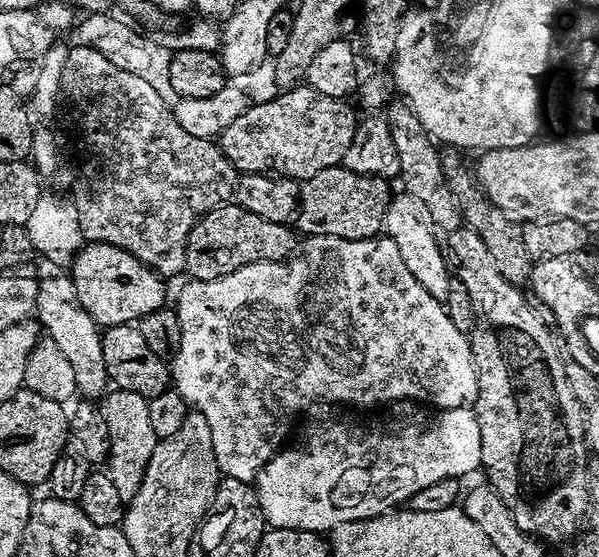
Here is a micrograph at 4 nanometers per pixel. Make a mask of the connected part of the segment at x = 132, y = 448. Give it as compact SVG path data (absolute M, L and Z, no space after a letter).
M114 387L112 391L99 404L107 422L107 433L110 434L107 471L111 482L115 482L115 490L119 490L121 499L127 502L139 490L139 482L143 482L145 467L151 460L158 438L155 430L151 430L148 399L118 387Z

